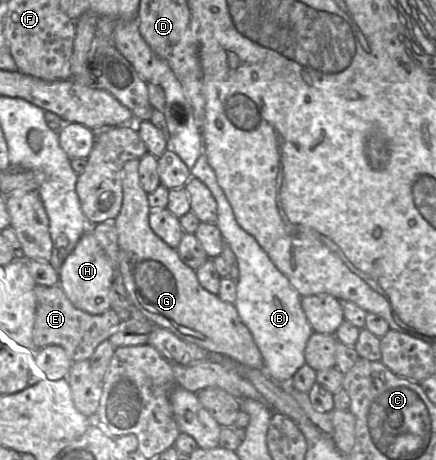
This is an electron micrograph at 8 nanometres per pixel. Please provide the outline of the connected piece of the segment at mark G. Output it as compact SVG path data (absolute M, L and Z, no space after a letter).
M132 159L122 166L122 206L114 223L118 236L120 273L123 285L133 305L154 326L160 327L177 338L196 344L212 355L221 355L231 360L263 370L264 361L250 331L241 321L234 303L221 300L218 295L205 290L199 283L195 270L180 259L176 249L166 244L157 236L149 225L148 193L142 188L139 180L140 159Z

